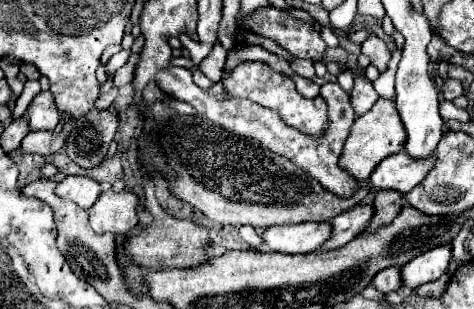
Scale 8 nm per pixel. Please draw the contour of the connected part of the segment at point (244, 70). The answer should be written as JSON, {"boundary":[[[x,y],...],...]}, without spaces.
{"boundary":[[[246,62],[246,64],[240,64],[238,68],[234,68],[230,74],[224,76],[224,90],[232,92],[232,96],[244,96],[244,98],[250,98],[258,104],[264,104],[268,108],[278,110],[280,116],[286,120],[286,124],[290,124],[294,128],[300,128],[308,134],[322,132],[324,124],[328,122],[326,120],[326,108],[324,108],[324,102],[320,98],[308,100],[308,98],[300,96],[290,78],[274,72],[264,62]]]}

